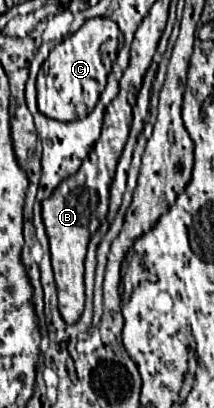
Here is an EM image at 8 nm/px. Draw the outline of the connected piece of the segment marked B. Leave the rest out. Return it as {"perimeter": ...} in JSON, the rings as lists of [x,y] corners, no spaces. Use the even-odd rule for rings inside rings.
{"perimeter":[[[117,96],[106,108],[100,141],[96,142],[89,158],[83,161],[80,171],[64,179],[64,183],[60,183],[60,187],[56,187],[56,191],[42,203],[42,219],[50,239],[51,265],[56,277],[57,295],[60,301],[58,309],[66,323],[76,323],[84,311],[86,247],[108,213],[110,183],[114,179],[116,163],[120,159],[124,143],[127,142],[131,122],[132,106],[128,101]],[[86,189],[88,189],[88,197],[86,197]]]}

